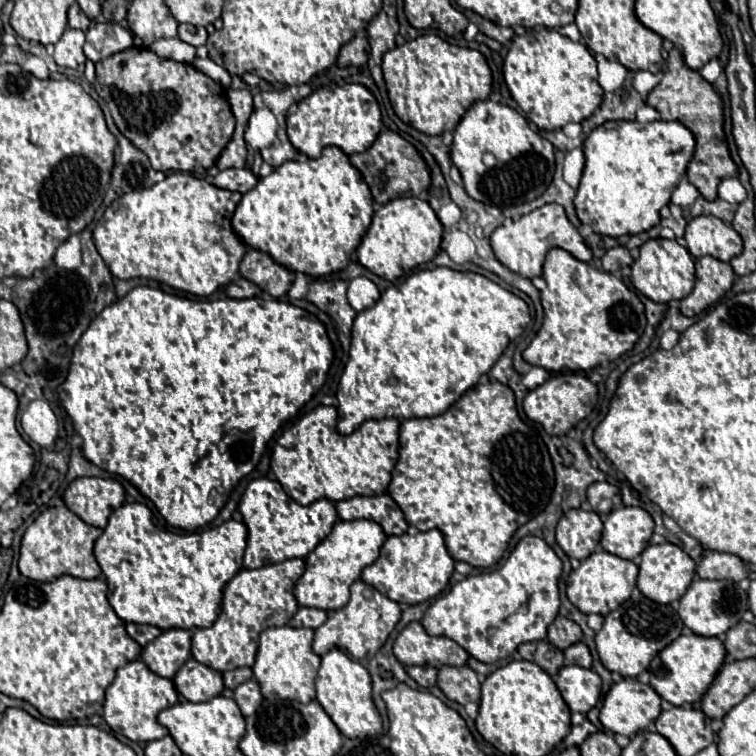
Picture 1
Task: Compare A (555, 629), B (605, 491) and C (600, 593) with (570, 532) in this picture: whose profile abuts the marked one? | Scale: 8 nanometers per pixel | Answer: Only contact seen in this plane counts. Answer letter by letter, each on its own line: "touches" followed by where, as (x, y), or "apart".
A: apart
B: touches (594, 511)
C: touches (590, 554)

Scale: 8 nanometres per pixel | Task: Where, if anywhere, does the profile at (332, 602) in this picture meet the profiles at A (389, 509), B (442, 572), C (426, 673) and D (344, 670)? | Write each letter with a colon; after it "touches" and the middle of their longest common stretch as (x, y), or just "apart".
A: touches (375, 522)
B: touches (375, 559)
C: apart
D: apart

